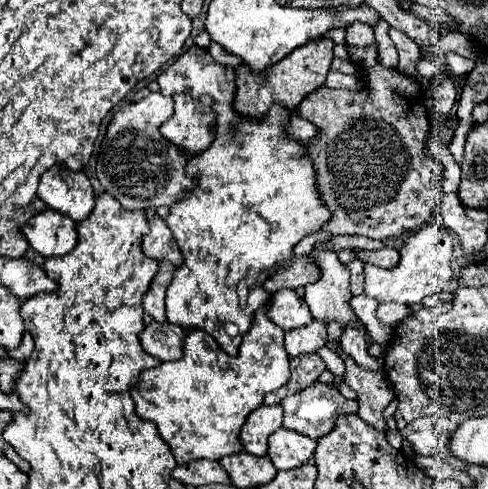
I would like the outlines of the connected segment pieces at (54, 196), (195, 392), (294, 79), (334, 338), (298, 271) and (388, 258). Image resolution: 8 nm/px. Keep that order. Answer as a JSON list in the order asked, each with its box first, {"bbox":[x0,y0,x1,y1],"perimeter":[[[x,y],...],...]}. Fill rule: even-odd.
[{"bbox":[38,167,94,221],"perimeter":[[[52,167],[42,175],[38,197],[74,221],[86,219],[94,207],[94,191],[84,171],[66,171],[66,167]]]},{"bbox":[132,307,290,465],"perimeter":[[[264,307],[256,313],[260,315],[254,317],[254,323],[242,337],[238,357],[228,357],[220,351],[218,343],[204,331],[190,329],[184,341],[184,357],[142,371],[142,377],[132,387],[138,417],[158,425],[178,465],[194,459],[218,461],[226,455],[240,453],[244,447],[238,441],[238,433],[246,417],[262,405],[266,393],[288,383],[290,357],[282,347],[284,329],[262,315]]]},{"bbox":[232,37,334,119],"perimeter":[[[324,37],[314,39],[298,47],[298,51],[292,51],[290,55],[286,55],[286,59],[278,61],[268,71],[258,73],[258,75],[254,75],[248,67],[238,65],[236,67],[236,95],[234,95],[234,105],[232,105],[234,111],[238,111],[238,115],[242,117],[252,117],[252,119],[266,117],[268,109],[272,107],[270,103],[278,103],[284,109],[294,111],[306,95],[310,95],[312,91],[324,85],[326,75],[330,71],[330,63],[334,59],[332,47],[334,43],[330,39],[324,39]]]},{"bbox":[326,321,342,351],"perimeter":[[[330,321],[326,327],[328,327],[328,343],[326,343],[326,347],[332,349],[332,351],[336,351],[340,335],[342,335],[342,325],[338,321]]]},{"bbox":[264,257,318,293],"perimeter":[[[296,257],[290,261],[288,267],[278,269],[270,279],[266,279],[264,289],[268,293],[276,293],[278,289],[298,289],[306,283],[314,283],[318,279],[318,267],[308,257]]]},{"bbox":[352,247,400,267],"perimeter":[[[384,247],[384,249],[378,249],[378,251],[358,251],[354,249],[352,251],[356,259],[364,261],[364,263],[372,263],[372,265],[378,265],[378,267],[396,267],[396,263],[400,261],[400,255],[396,249],[392,247]]]}]

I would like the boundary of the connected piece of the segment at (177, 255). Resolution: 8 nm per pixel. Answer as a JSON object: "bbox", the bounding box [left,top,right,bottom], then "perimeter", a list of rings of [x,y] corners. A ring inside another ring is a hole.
{"bbox":[142,215,184,267],"perimeter":[[[158,215],[150,219],[150,231],[142,237],[142,247],[148,257],[160,259],[160,261],[170,261],[176,267],[184,261],[184,255],[178,249],[178,243],[172,237],[172,231],[168,229],[166,221]]]}

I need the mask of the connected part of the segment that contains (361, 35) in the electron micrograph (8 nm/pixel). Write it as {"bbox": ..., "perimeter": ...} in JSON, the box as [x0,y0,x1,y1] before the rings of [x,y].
{"bbox":[346,23,374,45],"perimeter":[[[354,23],[346,29],[346,43],[348,45],[372,45],[374,43],[374,31],[366,23]]]}

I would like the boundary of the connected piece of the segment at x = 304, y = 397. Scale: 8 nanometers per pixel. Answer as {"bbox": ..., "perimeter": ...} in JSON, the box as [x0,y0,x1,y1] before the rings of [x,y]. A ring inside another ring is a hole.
{"bbox":[282,381,358,439],"perimeter":[[[320,381],[312,383],[298,395],[288,395],[286,399],[282,399],[282,407],[284,407],[284,427],[298,431],[310,439],[320,439],[320,437],[328,435],[334,429],[334,421],[338,419],[338,415],[358,413],[358,401],[348,401],[346,397],[342,397],[342,393],[336,389],[336,385],[332,385],[332,383],[326,385]]]}

